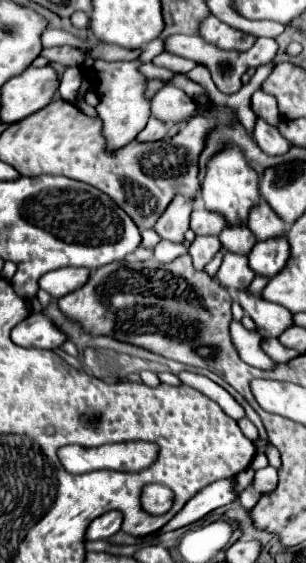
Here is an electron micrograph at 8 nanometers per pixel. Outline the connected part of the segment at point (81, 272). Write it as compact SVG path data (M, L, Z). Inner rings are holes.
M60 268L54 272L48 272L40 278L40 288L46 290L52 298L62 298L86 284L92 276L90 268Z

